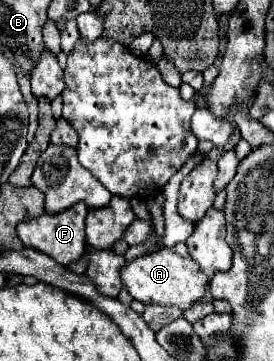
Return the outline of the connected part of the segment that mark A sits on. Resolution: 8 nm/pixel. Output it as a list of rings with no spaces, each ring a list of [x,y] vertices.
[[[177,243],[169,249],[161,247],[155,253],[137,257],[133,261],[127,261],[121,271],[121,281],[127,287],[129,295],[145,305],[159,303],[159,305],[177,305],[181,309],[189,309],[195,301],[199,301],[205,293],[207,277],[201,273],[193,257],[187,253],[185,243]]]

